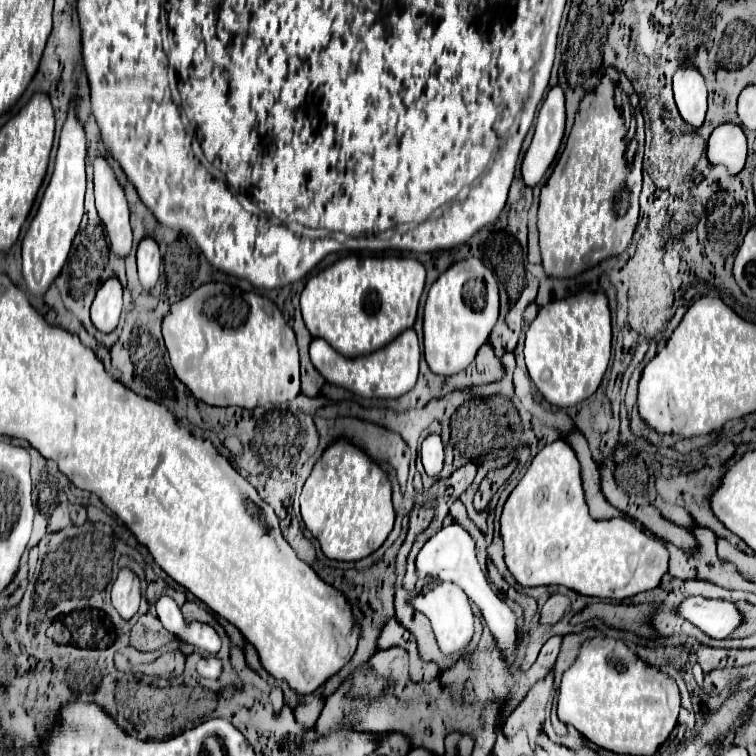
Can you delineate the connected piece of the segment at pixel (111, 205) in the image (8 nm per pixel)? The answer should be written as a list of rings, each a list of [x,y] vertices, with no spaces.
[[[104,157],[94,159],[94,195],[96,209],[106,227],[116,255],[124,257],[132,249],[132,229],[128,223],[128,203],[112,167]]]

